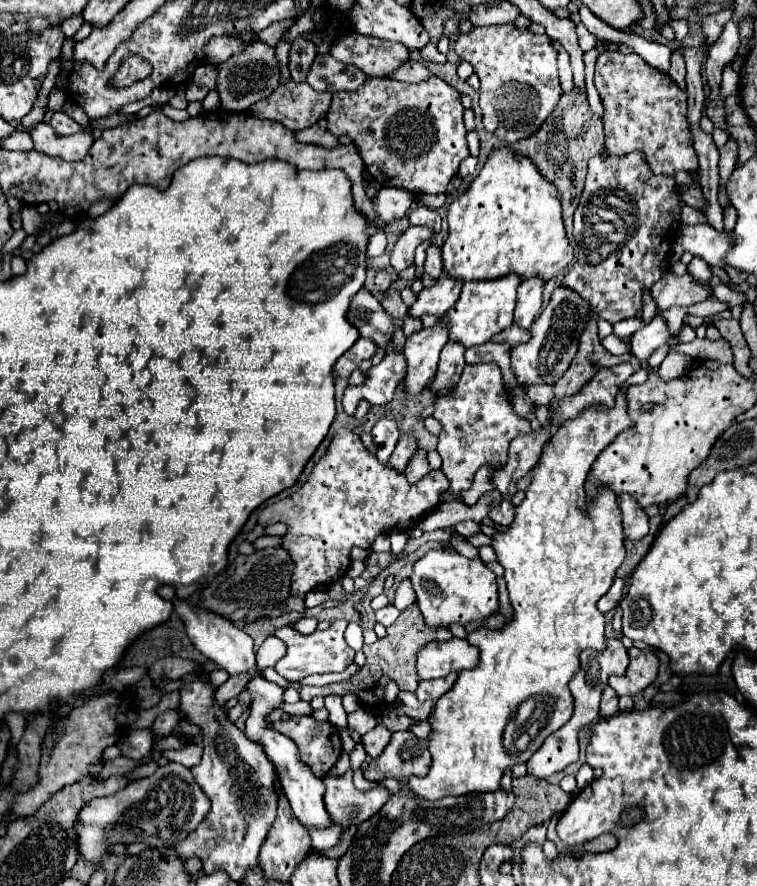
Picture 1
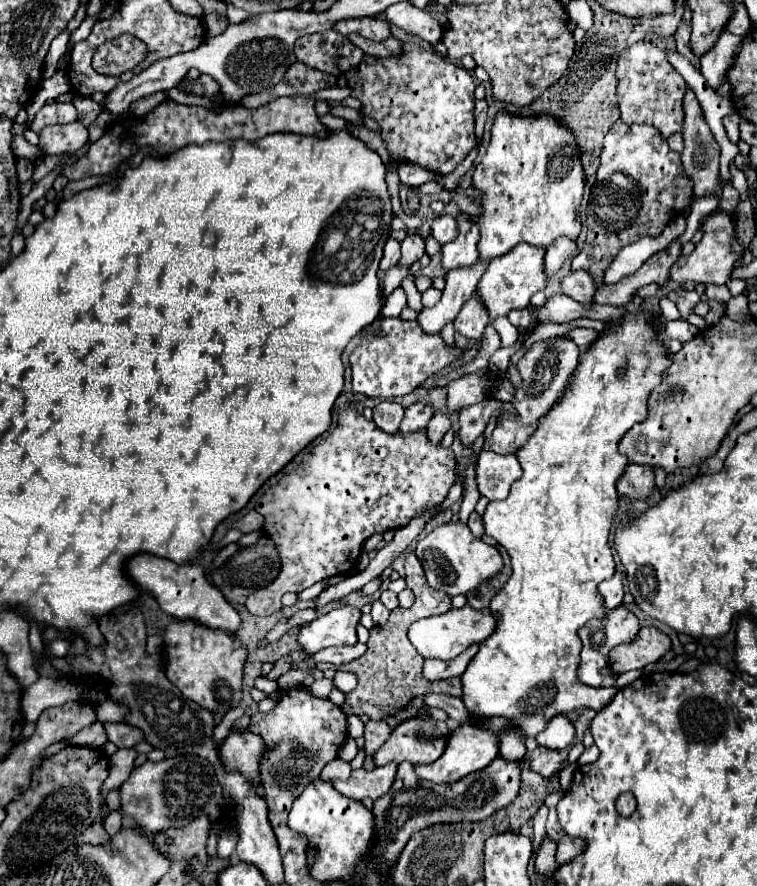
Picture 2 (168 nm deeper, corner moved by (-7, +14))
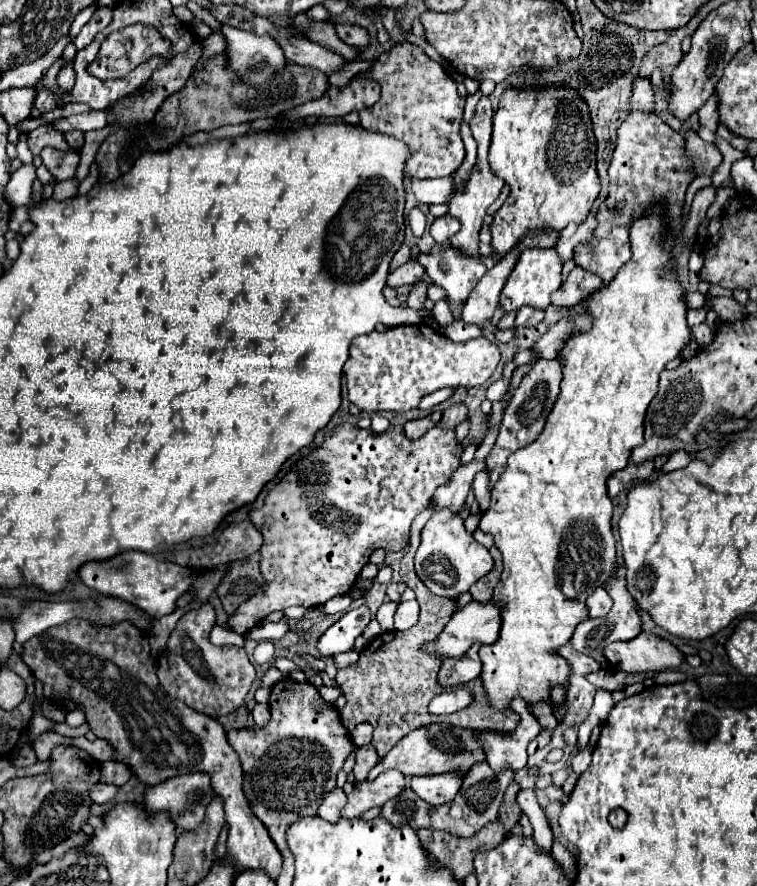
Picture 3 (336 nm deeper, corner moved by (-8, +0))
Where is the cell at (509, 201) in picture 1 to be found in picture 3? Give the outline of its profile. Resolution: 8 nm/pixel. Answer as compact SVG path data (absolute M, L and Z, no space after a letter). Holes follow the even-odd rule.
M568 89L506 91L494 115L488 163L492 173L510 187L506 203L494 213L492 255L502 259L514 251L530 231L562 231L568 223L582 223L600 193L596 175L596 139L584 99Z

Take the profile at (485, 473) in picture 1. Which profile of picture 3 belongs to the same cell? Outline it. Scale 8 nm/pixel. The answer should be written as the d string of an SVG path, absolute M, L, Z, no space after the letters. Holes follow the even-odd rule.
M352 425L332 429L322 447L302 457L296 469L270 489L264 507L250 511L250 521L264 535L260 571L264 573L266 587L262 597L252 597L238 607L238 611L228 619L230 627L244 635L272 611L284 611L292 605L318 607L336 595L348 593L374 549L400 551L408 545L412 521L430 505L434 491L450 481L452 473L460 465L460 455L462 447L456 441L454 431L444 431L440 427L430 429L416 441L406 439L400 425L392 425L392 429L382 435ZM320 507L336 507L348 515L348 521L324 523L316 517Z

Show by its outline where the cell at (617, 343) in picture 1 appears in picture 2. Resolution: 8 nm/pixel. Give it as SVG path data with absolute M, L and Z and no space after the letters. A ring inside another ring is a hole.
M575 327L575 329L571 329L571 331L567 331L563 337L567 337L567 339L571 339L577 347L581 347L583 351L597 339L597 331L593 331L593 329L585 329L585 327Z

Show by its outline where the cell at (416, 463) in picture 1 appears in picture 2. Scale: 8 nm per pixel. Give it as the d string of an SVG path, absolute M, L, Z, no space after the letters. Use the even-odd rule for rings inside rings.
M435 413L433 419L431 419L429 425L427 425L429 441L431 441L431 443L439 443L449 427L451 427L451 419L449 419L449 415L445 415L445 413Z

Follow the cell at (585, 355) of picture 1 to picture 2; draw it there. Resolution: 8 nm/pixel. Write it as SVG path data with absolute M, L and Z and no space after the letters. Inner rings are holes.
M579 269L579 271L571 271L567 277L563 277L561 289L563 289L565 295L569 295L575 301L579 301L581 305L589 307L591 297L595 293L595 283L593 283L593 279L591 279L591 275L587 271Z

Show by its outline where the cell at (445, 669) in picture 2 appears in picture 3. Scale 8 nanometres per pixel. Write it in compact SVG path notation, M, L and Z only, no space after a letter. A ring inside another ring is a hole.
M474 645L464 659L448 659L438 671L438 685L440 687L458 687L466 681L472 681L480 675L480 657L478 645Z

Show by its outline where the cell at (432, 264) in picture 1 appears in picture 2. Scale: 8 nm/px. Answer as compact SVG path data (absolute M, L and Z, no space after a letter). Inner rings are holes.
M439 215L439 217L435 217L435 221L433 221L433 225L431 225L431 235L441 243L441 245L445 245L447 241L453 241L455 237L457 237L457 233L459 233L459 229L457 229L457 221L455 221L455 217L451 217L451 215Z

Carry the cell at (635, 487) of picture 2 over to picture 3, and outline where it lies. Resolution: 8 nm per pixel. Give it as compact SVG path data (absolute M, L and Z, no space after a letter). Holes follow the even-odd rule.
M646 461L642 465L628 463L624 469L616 471L608 479L608 493L610 493L610 497L616 497L620 491L628 491L628 489L632 489L638 483L648 481L652 477L652 473L654 473L654 463L652 461Z

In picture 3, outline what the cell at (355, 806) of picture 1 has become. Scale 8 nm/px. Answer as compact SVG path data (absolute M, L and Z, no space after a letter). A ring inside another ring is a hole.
M384 771L376 781L362 781L354 785L354 791L348 795L348 803L342 811L342 817L354 819L372 807L382 807L386 801L400 795L406 787L406 777L400 771Z

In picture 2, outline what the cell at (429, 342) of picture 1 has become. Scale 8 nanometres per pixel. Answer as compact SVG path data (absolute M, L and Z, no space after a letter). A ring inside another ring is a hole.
M479 259L475 265L457 267L457 269L447 271L445 275L447 285L443 289L443 297L439 299L435 307L423 309L419 313L417 317L419 325L427 329L427 333L439 333L443 325L453 321L459 309L463 307L463 303L467 301L467 297L471 297L471 293L477 289L479 277L485 273L487 265L489 265L487 259Z

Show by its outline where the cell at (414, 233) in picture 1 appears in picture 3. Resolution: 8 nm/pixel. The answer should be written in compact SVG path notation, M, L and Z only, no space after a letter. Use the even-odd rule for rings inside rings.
M408 261L402 267L398 267L394 273L388 275L388 285L390 287L400 287L400 285L414 285L422 279L424 267L418 261Z

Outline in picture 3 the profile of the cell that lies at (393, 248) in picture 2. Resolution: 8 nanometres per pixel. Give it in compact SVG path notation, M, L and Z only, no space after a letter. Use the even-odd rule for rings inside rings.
M402 245L402 247L396 251L396 255L394 255L392 263L390 263L390 271L398 269L400 265L404 265L408 259L410 259L410 247L408 247L408 245Z

